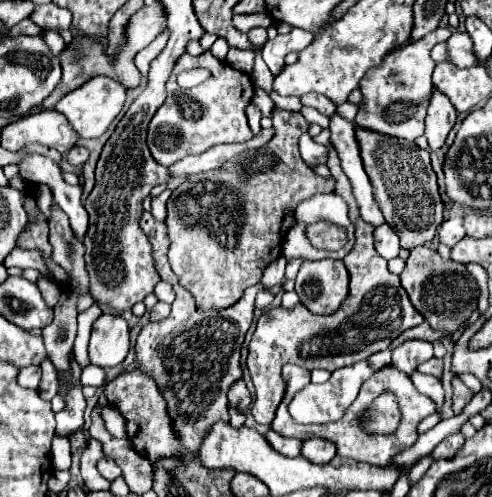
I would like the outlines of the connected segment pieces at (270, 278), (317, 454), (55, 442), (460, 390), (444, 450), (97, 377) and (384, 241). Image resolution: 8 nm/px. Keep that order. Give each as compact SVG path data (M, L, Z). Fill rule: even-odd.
M284 257L276 259L276 263L270 263L270 265L266 267L266 271L264 271L262 285L264 285L264 287L274 287L275 285L278 285L284 278L285 269L286 259L284 259Z
M308 439L302 443L302 457L306 457L310 463L330 463L334 455L334 443L328 443L326 439Z
M60 433L52 439L52 461L56 469L70 469L70 441Z
M454 377L452 379L452 389L454 389L454 397L452 397L452 409L454 409L454 413L460 413L462 411L462 407L472 399L472 391L458 379L458 377Z
M456 433L456 435L450 435L448 439L444 439L442 443L438 443L430 455L432 455L434 461L438 461L438 459L452 459L462 445L464 445L462 433Z
M88 365L82 369L82 385L94 385L94 387L102 387L104 381L106 381L106 373L104 369L100 367L94 367L94 365Z
M388 223L374 227L374 239L376 239L376 251L380 257L392 259L398 255L398 251L400 251L398 235L392 227L388 227Z

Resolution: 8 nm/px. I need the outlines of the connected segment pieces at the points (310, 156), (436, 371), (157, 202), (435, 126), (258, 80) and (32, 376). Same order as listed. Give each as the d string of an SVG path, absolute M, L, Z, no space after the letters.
M304 133L304 135L300 137L300 155L302 155L304 163L306 163L310 169L314 169L316 165L324 165L324 163L328 161L328 151L326 151L326 147L314 143L314 139L312 139L308 133Z
M432 357L430 361L426 361L426 363L422 363L420 367L418 367L418 371L420 373L426 373L426 375L434 375L434 377L442 377L442 371L444 371L444 367L442 367L442 359L436 359L436 357Z
M166 189L162 195L152 199L152 215L156 217L156 221L166 219L166 201L168 201L168 197L170 197L170 189Z
M434 87L428 115L426 115L426 133L424 133L428 139L430 151L436 151L444 145L446 135L450 133L454 123L456 123L456 109L452 107L450 99L444 97L444 93L440 93Z
M262 46L254 47L254 50L256 51L256 59L252 70L254 85L264 89L268 94L270 94L272 91L274 76L272 73L269 73L270 70L262 59Z
M28 365L28 367L24 367L24 369L18 371L18 379L16 381L18 381L20 387L36 389L38 383L40 383L40 375L42 375L42 371L40 371L38 365Z

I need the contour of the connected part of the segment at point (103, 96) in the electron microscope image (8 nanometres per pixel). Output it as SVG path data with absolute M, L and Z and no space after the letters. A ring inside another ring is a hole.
M96 77L96 79L90 79L88 83L84 83L82 87L78 87L76 91L70 91L66 97L62 97L58 103L56 103L56 111L60 111L68 123L74 127L74 131L84 137L84 139L96 139L100 137L108 127L110 123L116 119L116 115L122 111L124 107L124 87L120 87L120 83L116 83L114 79L108 79L108 77Z

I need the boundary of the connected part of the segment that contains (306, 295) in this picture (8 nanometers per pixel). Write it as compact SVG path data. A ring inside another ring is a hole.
M304 261L296 277L300 303L316 315L332 315L348 295L348 271L342 261Z

